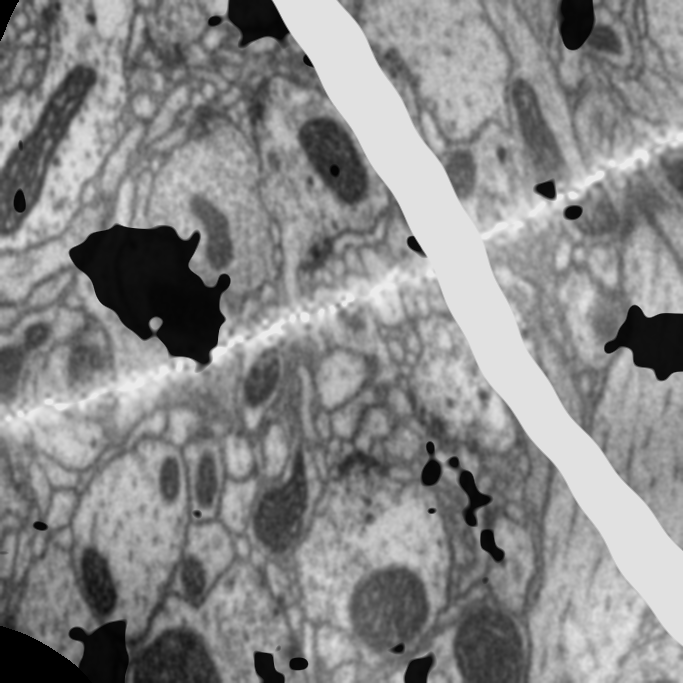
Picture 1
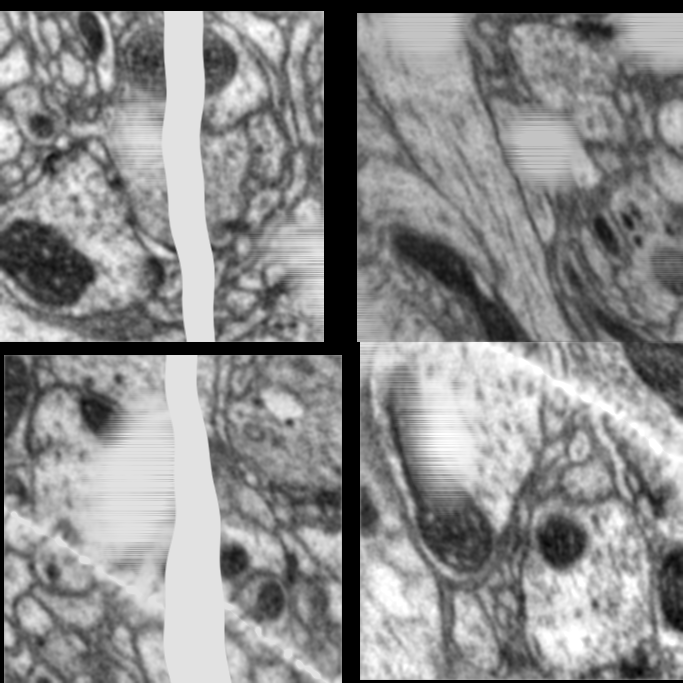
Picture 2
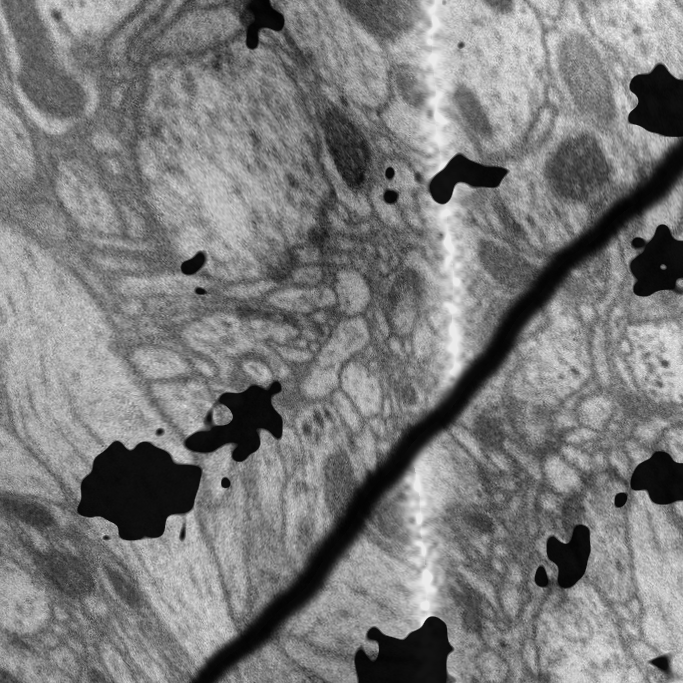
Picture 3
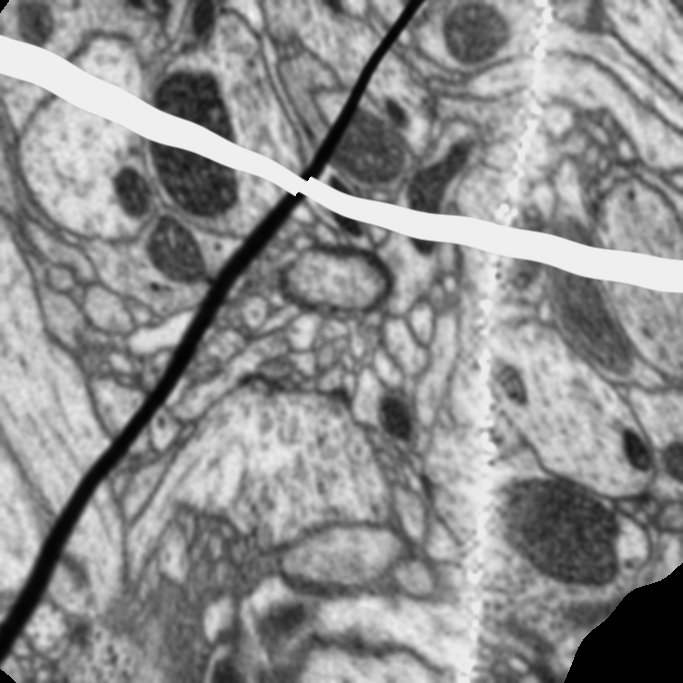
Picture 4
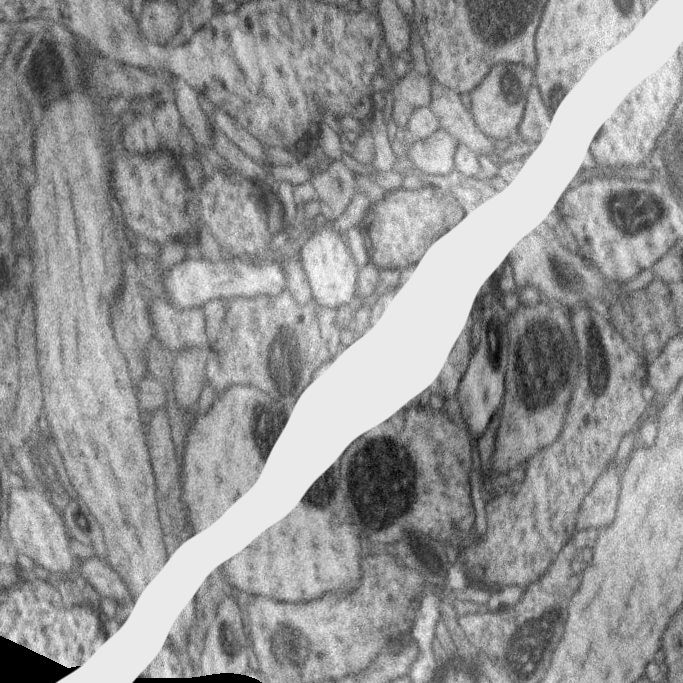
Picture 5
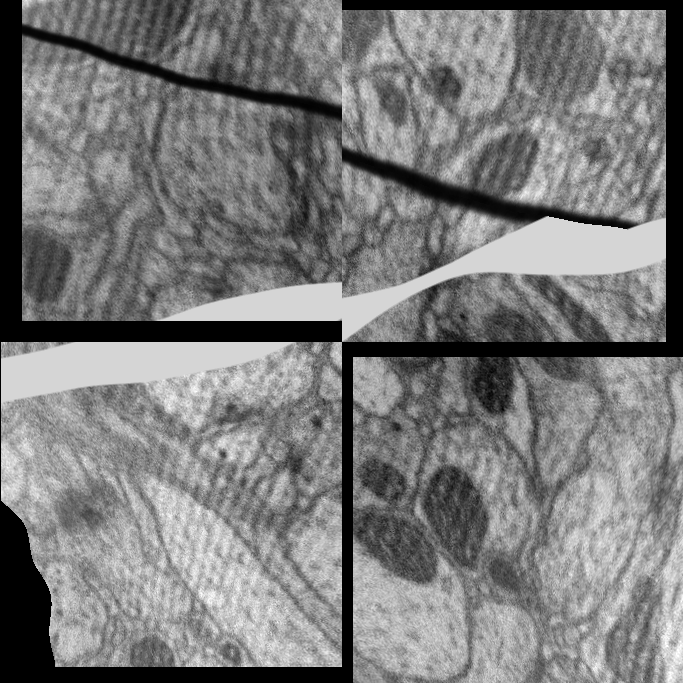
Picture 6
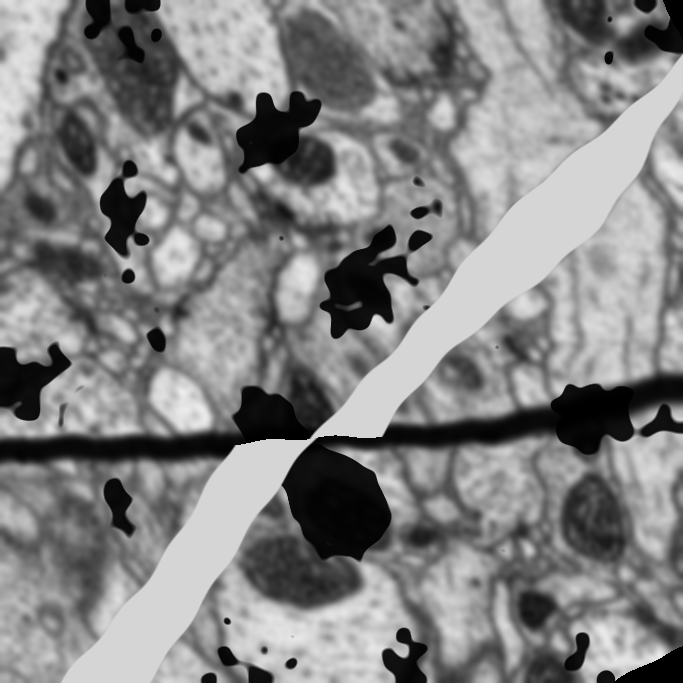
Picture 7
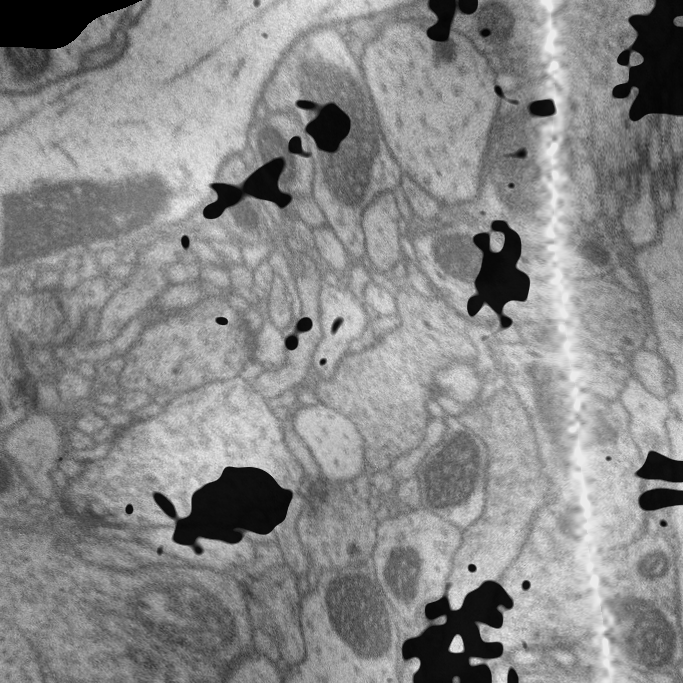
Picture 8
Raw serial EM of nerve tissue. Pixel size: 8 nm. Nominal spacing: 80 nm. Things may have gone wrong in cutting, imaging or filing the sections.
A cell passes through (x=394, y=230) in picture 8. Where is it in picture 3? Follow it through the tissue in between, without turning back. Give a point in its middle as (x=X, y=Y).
(x=416, y=123)

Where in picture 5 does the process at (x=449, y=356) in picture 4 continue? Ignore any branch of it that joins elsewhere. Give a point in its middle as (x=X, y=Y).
(x=456, y=120)

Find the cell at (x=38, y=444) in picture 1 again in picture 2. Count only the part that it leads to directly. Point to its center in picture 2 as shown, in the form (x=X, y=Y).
(x=233, y=547)

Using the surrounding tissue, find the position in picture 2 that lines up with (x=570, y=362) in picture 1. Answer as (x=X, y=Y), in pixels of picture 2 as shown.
(x=519, y=103)

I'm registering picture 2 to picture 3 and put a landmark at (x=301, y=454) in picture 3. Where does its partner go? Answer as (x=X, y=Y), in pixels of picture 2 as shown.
(x=615, y=237)

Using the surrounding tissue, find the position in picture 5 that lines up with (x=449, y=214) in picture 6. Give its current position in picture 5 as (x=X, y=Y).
(x=536, y=245)

